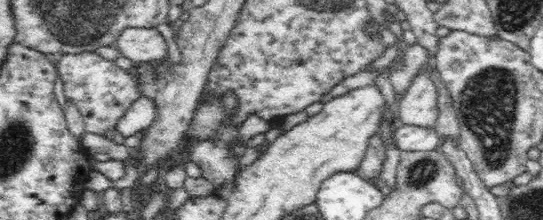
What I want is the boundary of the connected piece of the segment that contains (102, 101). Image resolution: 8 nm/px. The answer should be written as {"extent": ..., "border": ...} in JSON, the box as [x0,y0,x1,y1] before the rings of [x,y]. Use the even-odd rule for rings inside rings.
{"extent":[55,52,141,136],"border":[[[96,52],[58,55],[55,63],[58,79],[67,102],[72,102],[82,115],[85,131],[99,136],[116,136],[118,121],[141,95],[139,79],[130,70],[120,68]]]}

